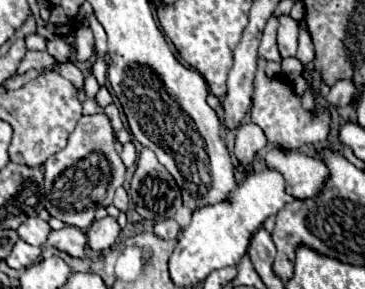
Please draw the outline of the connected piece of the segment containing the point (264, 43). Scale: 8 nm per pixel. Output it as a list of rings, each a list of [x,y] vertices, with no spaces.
[[[271,16],[267,20],[267,26],[265,26],[263,38],[261,38],[259,56],[265,58],[265,60],[281,62],[281,56],[279,56],[279,50],[277,50],[277,18],[275,16]]]

